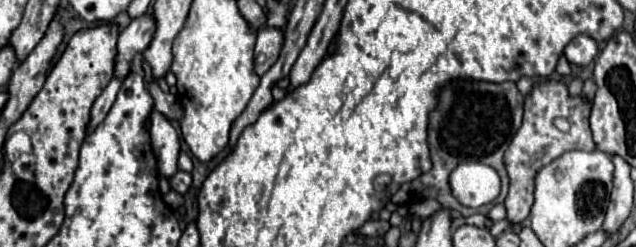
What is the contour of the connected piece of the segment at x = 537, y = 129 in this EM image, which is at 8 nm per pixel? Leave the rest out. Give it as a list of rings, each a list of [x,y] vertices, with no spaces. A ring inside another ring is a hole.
[[[554,79],[540,81],[534,85],[532,93],[524,99],[522,127],[514,135],[510,147],[506,149],[506,155],[504,155],[504,165],[506,165],[508,177],[510,177],[510,193],[504,201],[504,205],[506,205],[506,219],[510,221],[510,225],[518,225],[528,217],[532,201],[534,201],[534,197],[532,197],[534,175],[538,173],[538,169],[542,169],[544,165],[548,165],[552,159],[560,157],[566,151],[596,149],[596,145],[592,141],[590,125],[588,125],[588,113],[590,113],[590,103],[584,101],[582,97],[570,97],[564,81],[554,81]],[[556,117],[564,117],[570,123],[570,129],[566,133],[558,131],[552,125],[552,119],[556,119]]]

